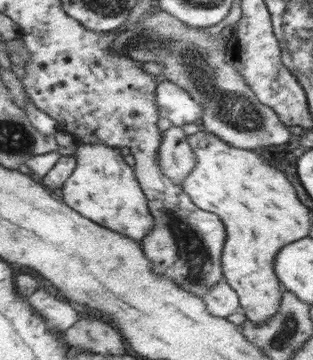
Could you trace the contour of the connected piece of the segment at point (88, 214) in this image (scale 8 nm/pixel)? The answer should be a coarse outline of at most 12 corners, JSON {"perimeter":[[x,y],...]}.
{"perimeter":[[78,143],[62,202],[142,246],[154,219],[117,147]]}

